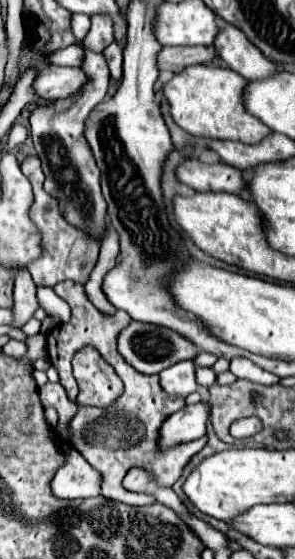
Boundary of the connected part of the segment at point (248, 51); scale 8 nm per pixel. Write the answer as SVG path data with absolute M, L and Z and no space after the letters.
M221 23L215 47L227 67L245 77L247 81L267 79L269 75L275 75L279 71L273 61L265 59L265 55L261 55L261 51L257 51L257 47L253 47L253 43L245 39L243 31L237 31L237 27L229 23Z

